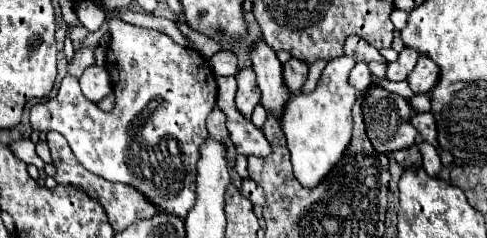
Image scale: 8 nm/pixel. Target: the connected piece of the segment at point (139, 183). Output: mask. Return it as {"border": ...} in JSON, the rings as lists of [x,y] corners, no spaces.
{"border":[[[111,18],[109,32],[113,40],[107,48],[107,68],[111,70],[111,82],[115,92],[113,110],[111,112],[99,110],[93,102],[89,102],[81,94],[79,82],[73,78],[73,74],[67,74],[55,98],[43,104],[35,104],[31,108],[31,128],[39,132],[49,130],[59,132],[67,140],[71,152],[85,170],[109,182],[133,186],[149,202],[153,202],[153,206],[161,214],[185,218],[185,214],[193,206],[193,182],[197,178],[197,150],[201,142],[205,142],[207,138],[205,118],[217,100],[215,74],[209,68],[207,60],[197,50],[179,46],[169,36],[157,30],[131,26],[119,18]]]}

